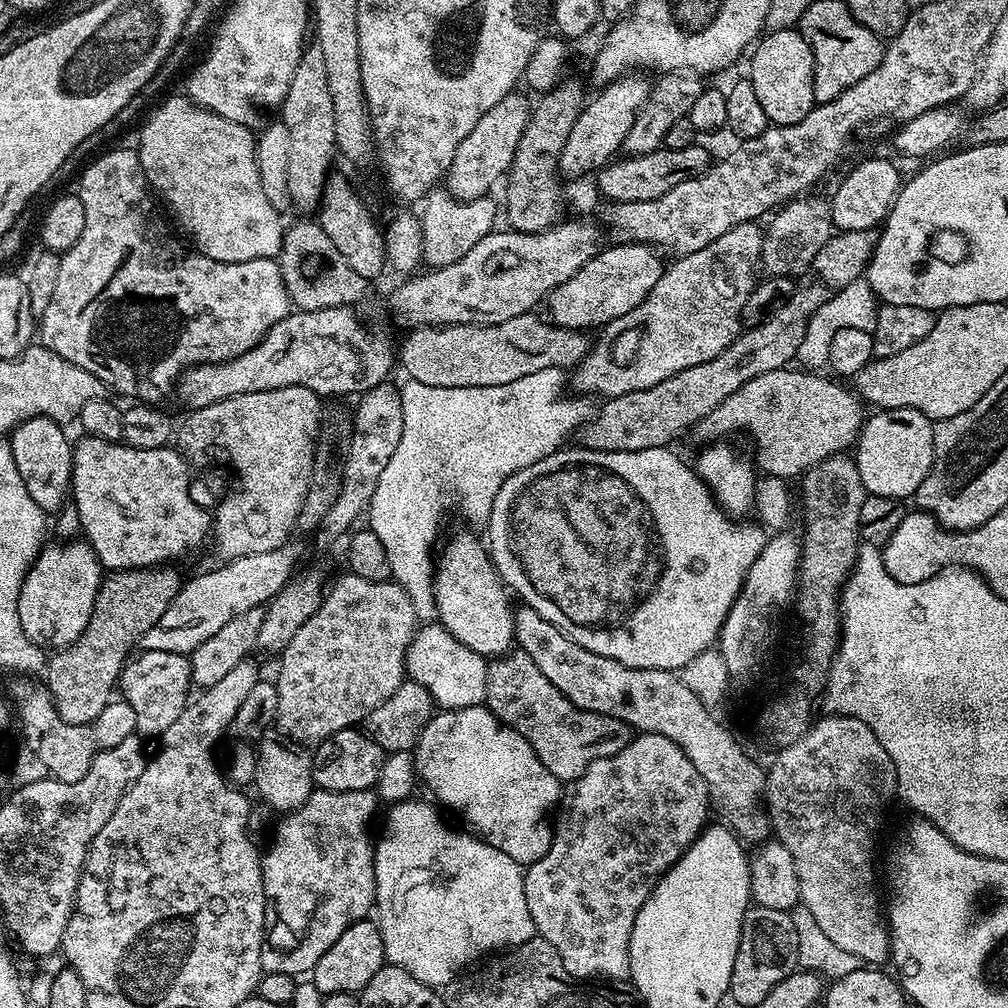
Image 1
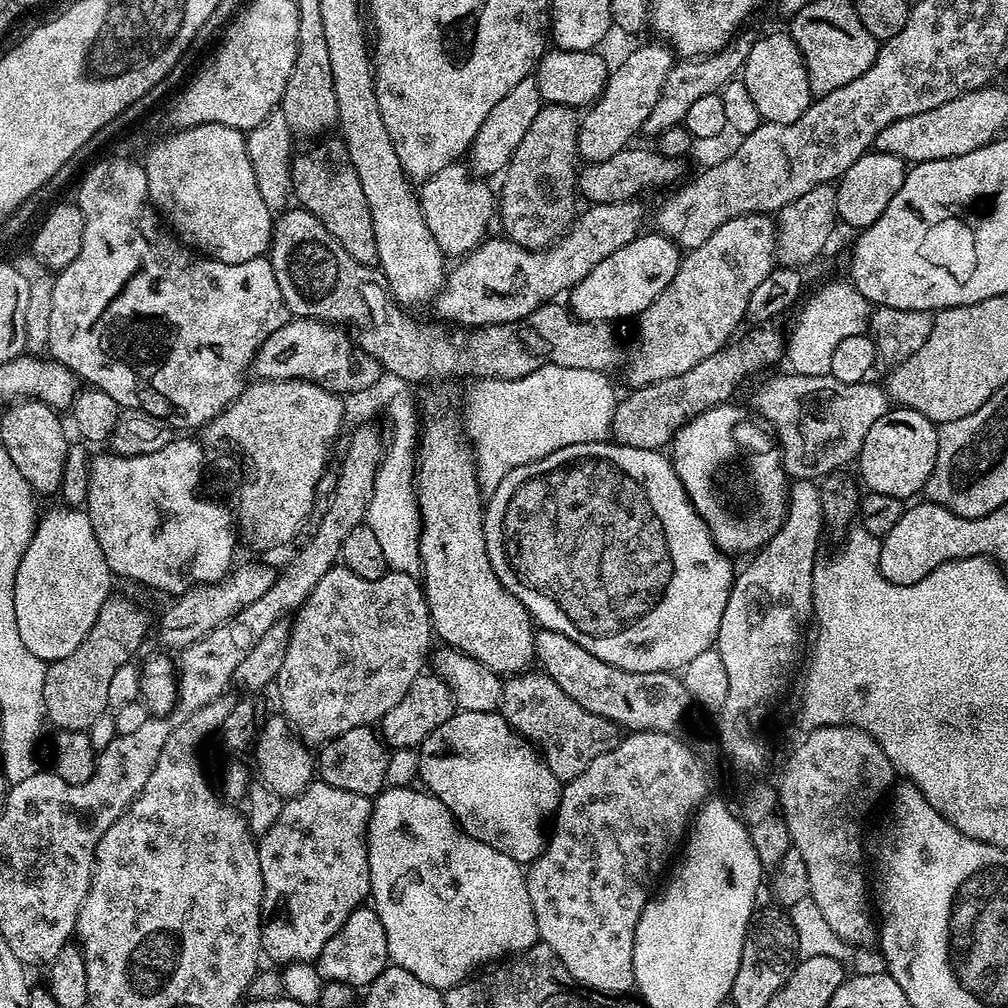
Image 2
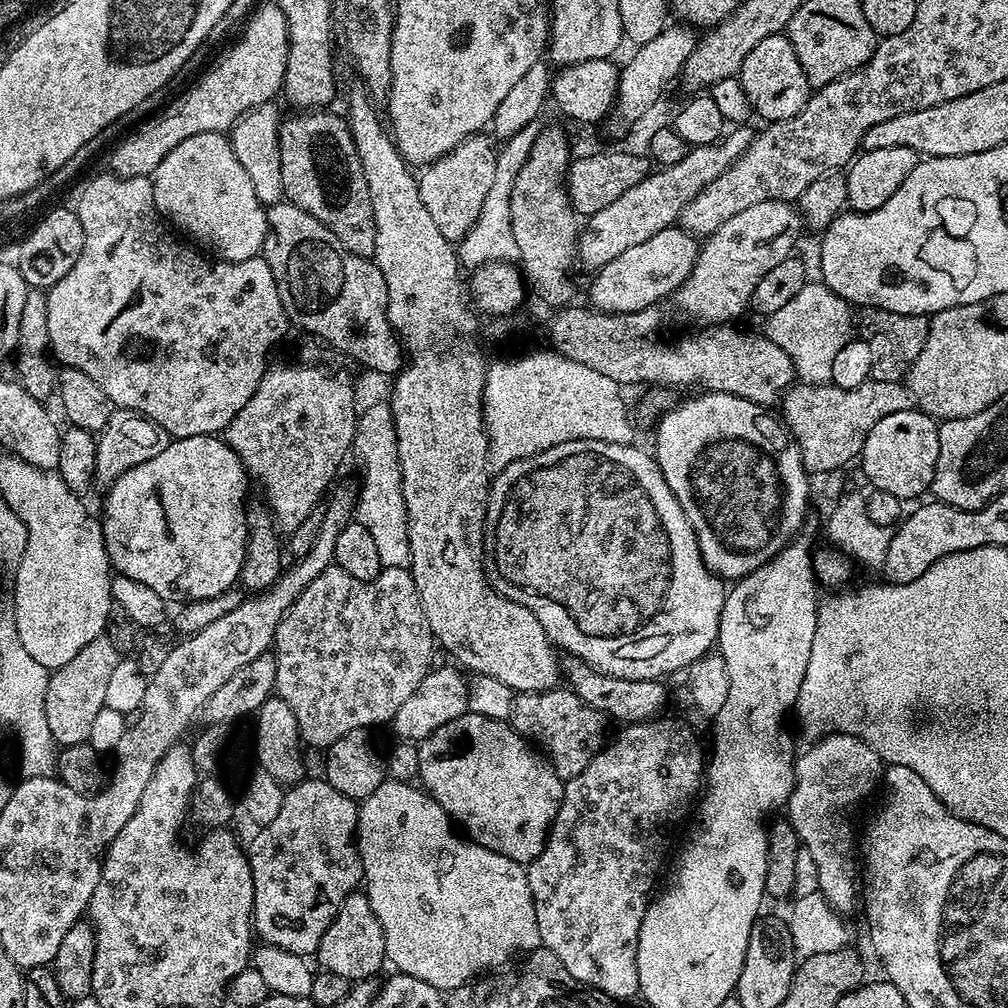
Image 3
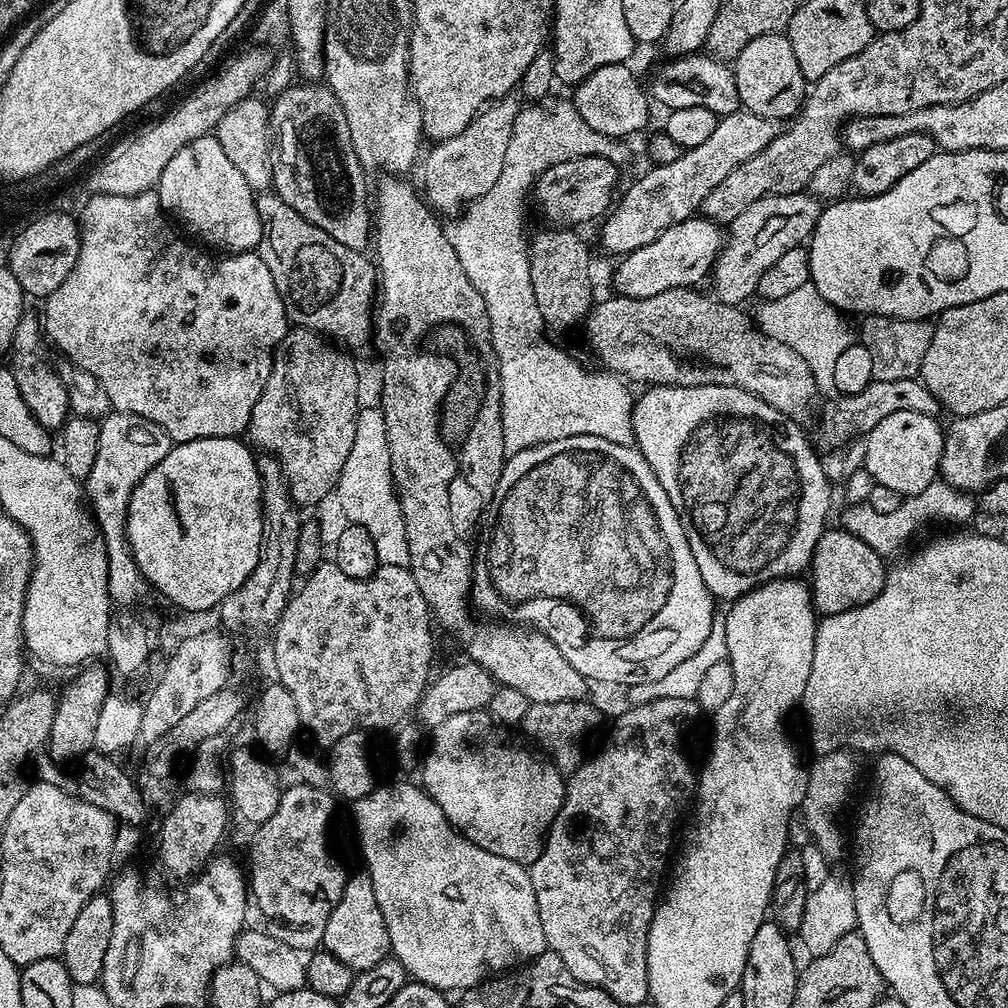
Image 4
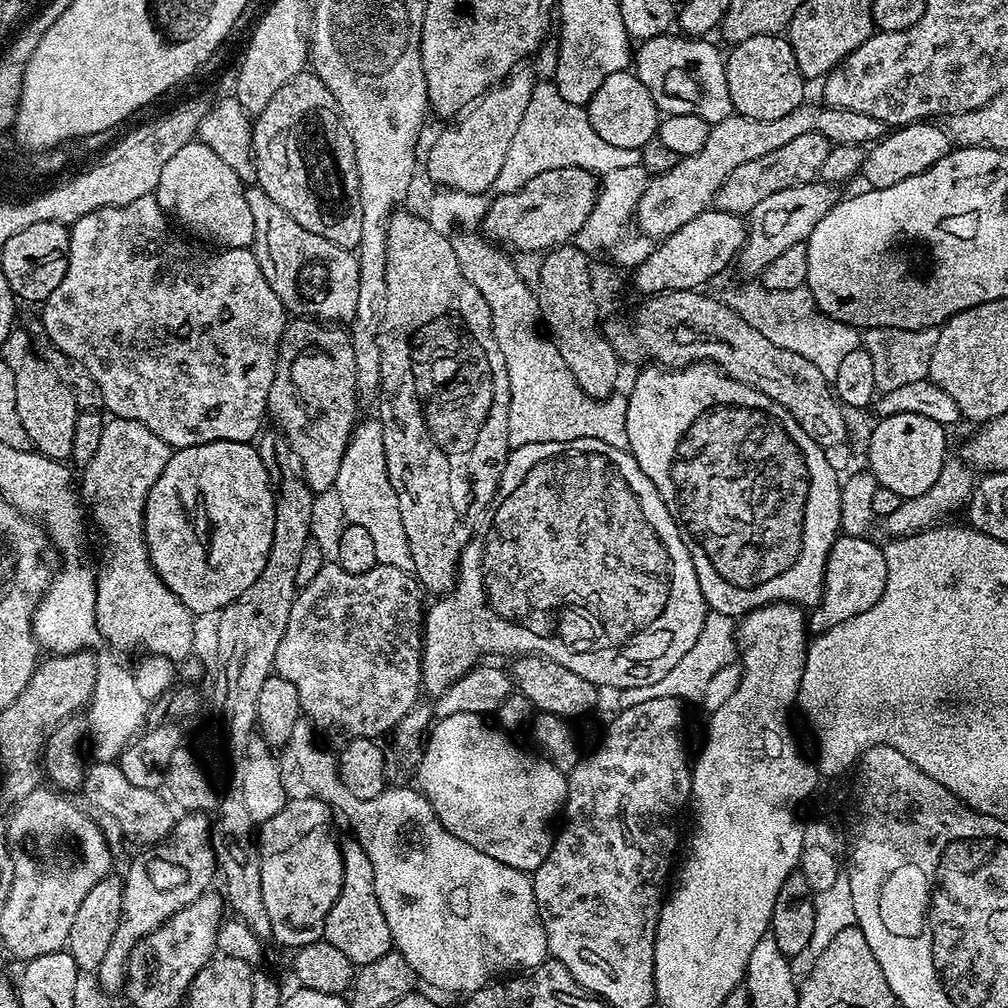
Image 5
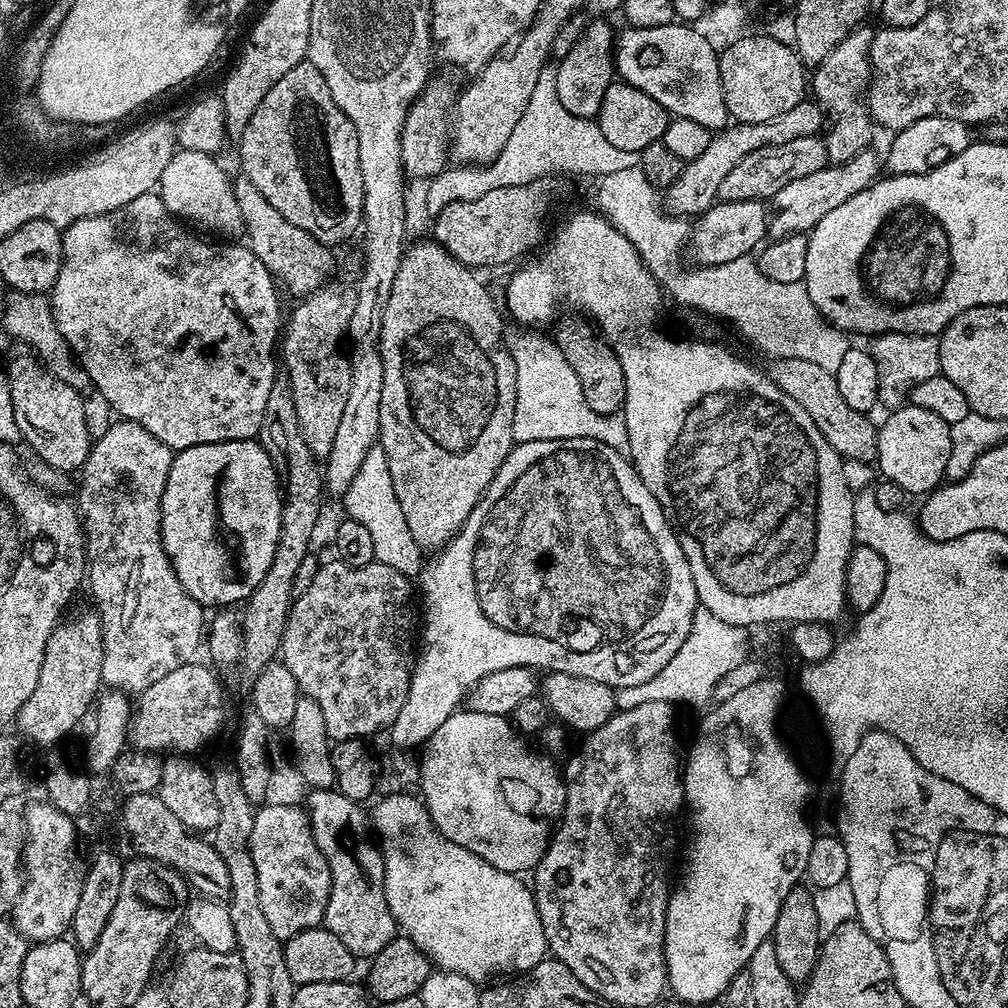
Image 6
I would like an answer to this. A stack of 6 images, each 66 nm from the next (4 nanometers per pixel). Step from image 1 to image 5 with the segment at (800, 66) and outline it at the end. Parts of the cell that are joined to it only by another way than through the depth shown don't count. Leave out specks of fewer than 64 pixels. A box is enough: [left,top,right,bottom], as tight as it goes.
[724,35,805,120]

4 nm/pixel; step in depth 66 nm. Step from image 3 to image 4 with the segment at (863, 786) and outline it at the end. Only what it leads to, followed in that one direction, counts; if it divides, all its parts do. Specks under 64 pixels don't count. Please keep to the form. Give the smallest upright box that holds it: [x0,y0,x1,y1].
[798,750,860,862]

